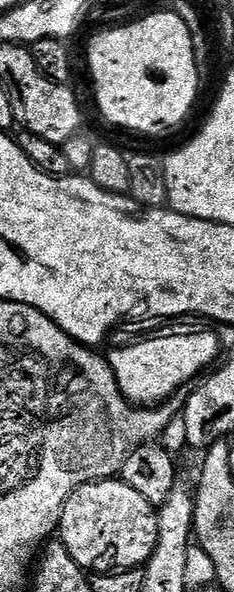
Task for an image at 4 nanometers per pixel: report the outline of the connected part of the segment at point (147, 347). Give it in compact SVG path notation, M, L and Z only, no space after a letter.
M213 332L169 336L166 340L141 340L130 348L113 348L107 352L108 362L113 367L121 391L126 394L137 392L136 403L141 406L157 406L153 404L167 399L176 388L183 387L192 376L200 377L206 371L204 368L216 356L217 336Z

